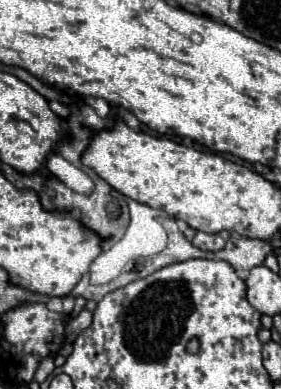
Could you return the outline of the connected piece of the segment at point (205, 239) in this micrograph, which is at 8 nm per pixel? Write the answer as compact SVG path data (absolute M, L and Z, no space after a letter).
M200 231L196 233L192 243L194 243L194 247L198 247L202 251L220 251L226 245L226 241L220 235L210 235L210 233L200 233Z

